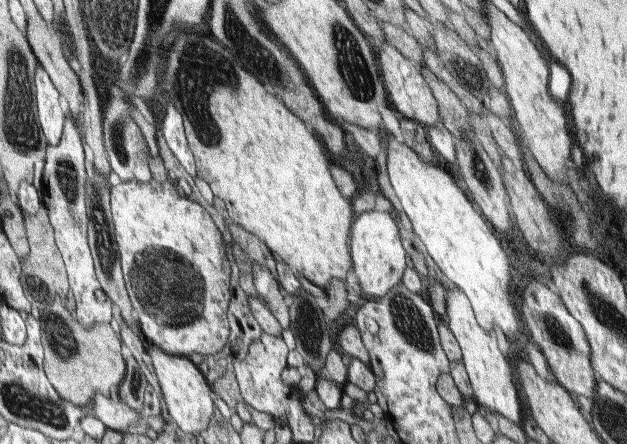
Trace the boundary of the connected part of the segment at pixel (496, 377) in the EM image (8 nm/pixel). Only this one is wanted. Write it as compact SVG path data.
M445 284L447 295L447 326L458 340L463 352L463 364L466 368L474 394L474 400L479 406L484 406L490 412L501 413L511 422L522 426L521 404L513 382L513 368L506 356L497 345L494 333L485 331L478 324L477 314L465 293L455 284Z

